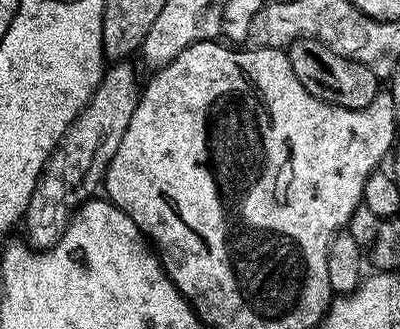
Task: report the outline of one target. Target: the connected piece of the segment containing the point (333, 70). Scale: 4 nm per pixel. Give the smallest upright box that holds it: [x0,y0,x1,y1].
[288,40,380,108]

